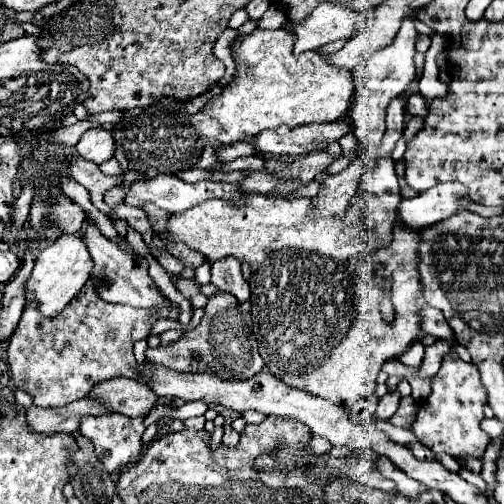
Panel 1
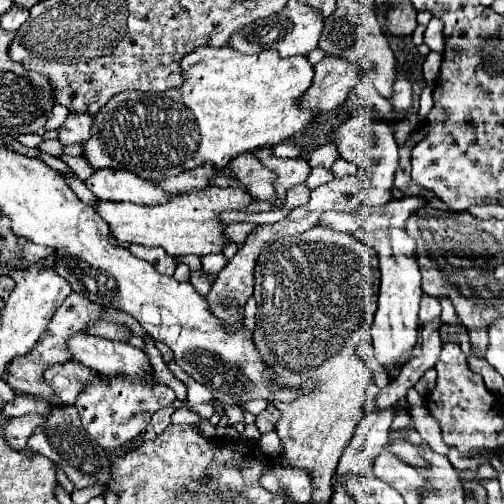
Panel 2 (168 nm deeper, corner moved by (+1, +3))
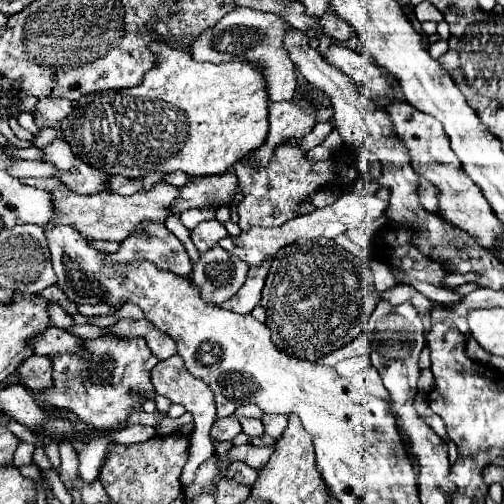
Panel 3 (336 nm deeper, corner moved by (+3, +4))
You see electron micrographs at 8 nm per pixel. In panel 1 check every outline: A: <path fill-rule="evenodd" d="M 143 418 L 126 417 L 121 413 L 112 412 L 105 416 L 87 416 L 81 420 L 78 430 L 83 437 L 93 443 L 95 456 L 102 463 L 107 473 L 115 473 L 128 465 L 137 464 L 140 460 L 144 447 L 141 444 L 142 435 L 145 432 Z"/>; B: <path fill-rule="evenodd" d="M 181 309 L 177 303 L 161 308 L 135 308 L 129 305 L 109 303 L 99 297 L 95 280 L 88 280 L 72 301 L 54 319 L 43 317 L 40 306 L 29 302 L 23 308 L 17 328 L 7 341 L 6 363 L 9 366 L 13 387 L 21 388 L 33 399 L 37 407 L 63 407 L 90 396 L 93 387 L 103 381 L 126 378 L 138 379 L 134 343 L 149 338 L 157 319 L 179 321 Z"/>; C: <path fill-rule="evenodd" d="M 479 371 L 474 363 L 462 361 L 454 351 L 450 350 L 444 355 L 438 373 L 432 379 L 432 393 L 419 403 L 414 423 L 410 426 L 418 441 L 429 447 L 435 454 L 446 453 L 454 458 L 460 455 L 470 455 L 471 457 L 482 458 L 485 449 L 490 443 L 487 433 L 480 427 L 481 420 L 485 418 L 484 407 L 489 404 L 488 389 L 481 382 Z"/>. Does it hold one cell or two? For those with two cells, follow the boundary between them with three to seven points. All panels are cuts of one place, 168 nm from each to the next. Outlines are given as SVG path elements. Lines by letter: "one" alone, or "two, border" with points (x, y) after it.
A: one
B: one
C: one

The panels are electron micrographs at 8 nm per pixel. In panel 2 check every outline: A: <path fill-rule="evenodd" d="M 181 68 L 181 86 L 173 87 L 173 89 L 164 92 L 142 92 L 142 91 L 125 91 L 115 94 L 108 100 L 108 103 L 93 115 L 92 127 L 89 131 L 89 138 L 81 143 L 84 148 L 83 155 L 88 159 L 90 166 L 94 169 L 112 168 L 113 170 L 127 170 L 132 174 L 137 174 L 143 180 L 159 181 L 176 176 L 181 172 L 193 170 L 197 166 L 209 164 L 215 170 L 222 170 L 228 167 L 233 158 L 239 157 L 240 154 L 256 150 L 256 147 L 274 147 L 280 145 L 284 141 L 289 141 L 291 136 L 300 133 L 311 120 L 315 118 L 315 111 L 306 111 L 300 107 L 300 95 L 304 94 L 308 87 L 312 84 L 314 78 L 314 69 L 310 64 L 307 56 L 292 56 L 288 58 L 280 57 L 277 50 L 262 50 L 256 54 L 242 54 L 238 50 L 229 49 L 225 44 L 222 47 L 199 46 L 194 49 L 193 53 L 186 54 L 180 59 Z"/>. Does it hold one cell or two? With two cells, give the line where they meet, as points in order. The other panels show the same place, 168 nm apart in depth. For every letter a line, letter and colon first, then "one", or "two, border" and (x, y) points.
A: one

